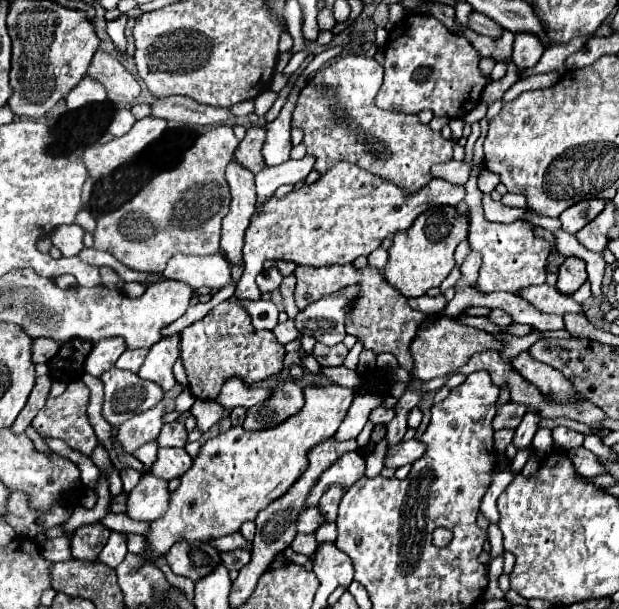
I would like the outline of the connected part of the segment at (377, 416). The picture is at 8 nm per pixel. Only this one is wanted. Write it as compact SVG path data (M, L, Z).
M379 406L379 408L375 408L375 410L371 412L369 420L375 422L375 424L385 424L385 426L387 426L387 424L393 420L393 410L385 410L383 406Z

